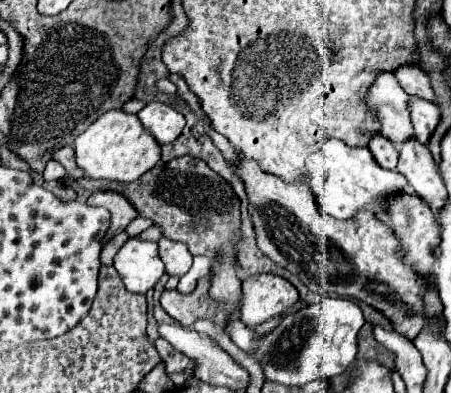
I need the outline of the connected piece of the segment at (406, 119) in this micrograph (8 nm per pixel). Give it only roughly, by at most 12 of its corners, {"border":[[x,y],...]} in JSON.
{"border":[[379,74],[365,102],[387,140],[415,136],[409,94]]}

